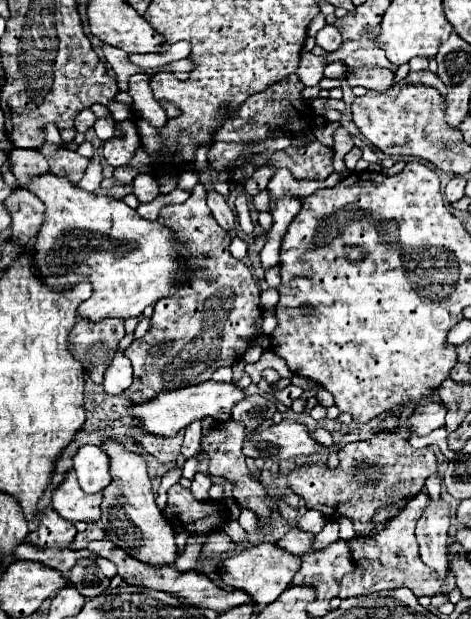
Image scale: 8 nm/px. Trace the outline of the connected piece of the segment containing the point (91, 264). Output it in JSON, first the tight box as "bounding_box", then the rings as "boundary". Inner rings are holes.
{"bounding_box":[27,173,191,321],"boundary":[[[45,173],[41,177],[31,177],[27,191],[35,193],[45,203],[45,221],[41,231],[29,241],[31,249],[35,251],[37,269],[45,277],[47,285],[53,289],[69,287],[83,277],[91,279],[93,295],[79,307],[79,317],[99,321],[105,317],[139,317],[147,305],[155,305],[161,297],[169,297],[181,289],[181,285],[191,275],[189,259],[181,257],[181,247],[185,247],[183,241],[175,237],[175,233],[157,223],[147,221],[137,215],[135,209],[127,207],[123,201],[107,197],[107,195],[95,195],[87,193],[81,187],[73,185],[65,177],[57,177],[53,173]]]}

